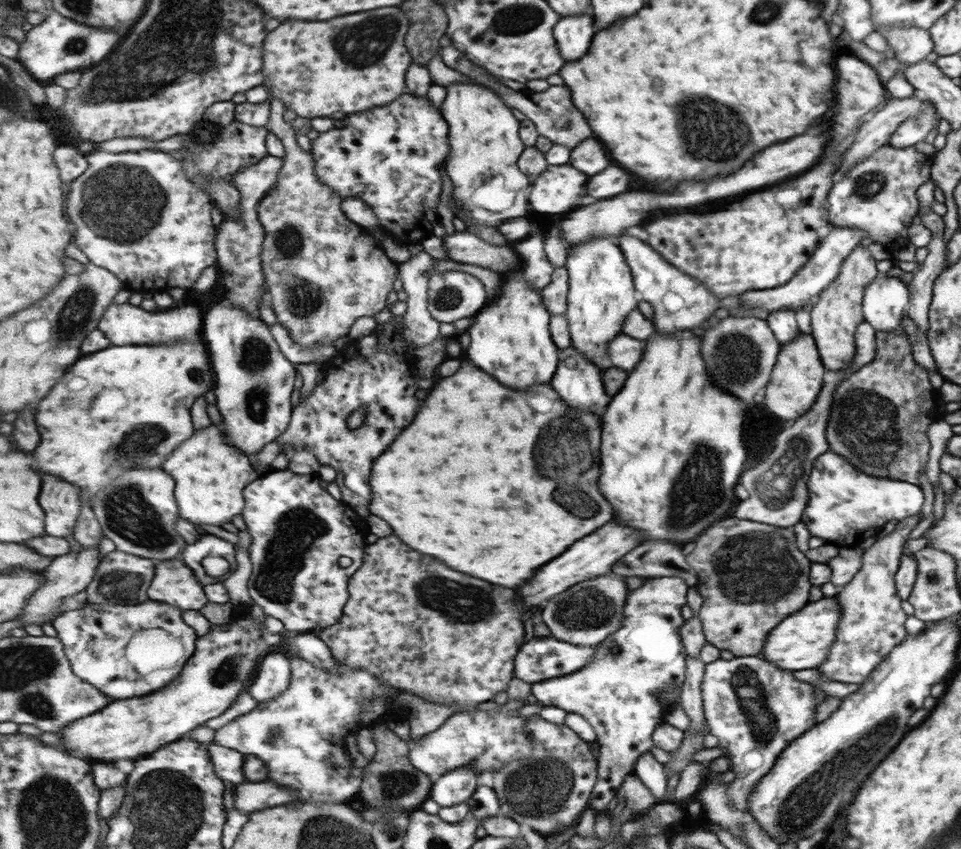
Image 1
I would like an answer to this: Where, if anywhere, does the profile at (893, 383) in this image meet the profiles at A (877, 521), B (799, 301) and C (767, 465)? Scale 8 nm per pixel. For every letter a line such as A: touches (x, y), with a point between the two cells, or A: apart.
A: touches (867, 473)
B: apart
C: touches (844, 379)

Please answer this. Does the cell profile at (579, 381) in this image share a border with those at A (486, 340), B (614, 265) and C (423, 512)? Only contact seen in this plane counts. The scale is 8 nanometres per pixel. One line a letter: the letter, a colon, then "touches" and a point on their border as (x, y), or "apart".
A: touches (557, 366)
B: touches (586, 357)
C: touches (566, 400)

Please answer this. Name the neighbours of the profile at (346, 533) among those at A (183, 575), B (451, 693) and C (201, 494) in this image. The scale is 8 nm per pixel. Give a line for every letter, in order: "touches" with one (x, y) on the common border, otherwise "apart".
A: apart
B: touches (349, 591)
C: touches (245, 494)

